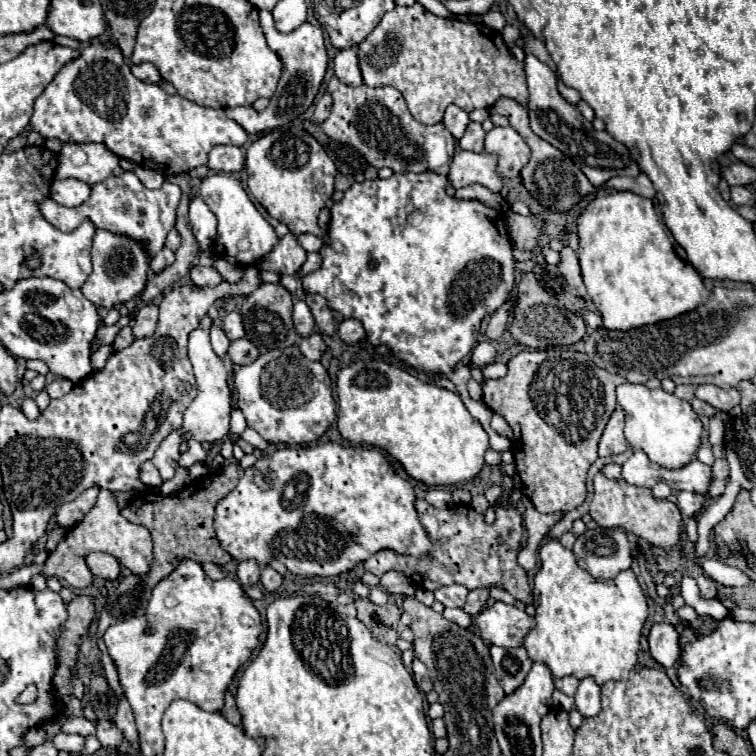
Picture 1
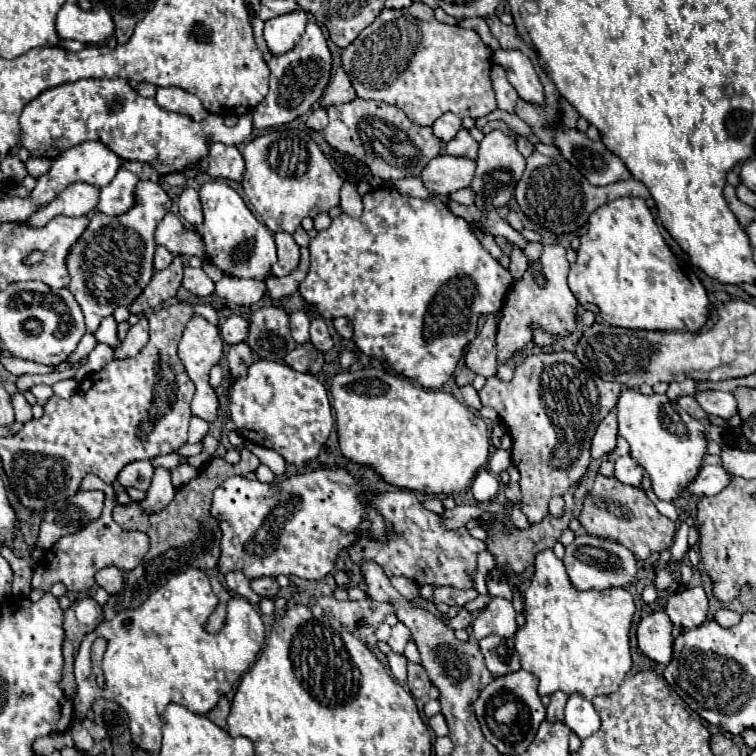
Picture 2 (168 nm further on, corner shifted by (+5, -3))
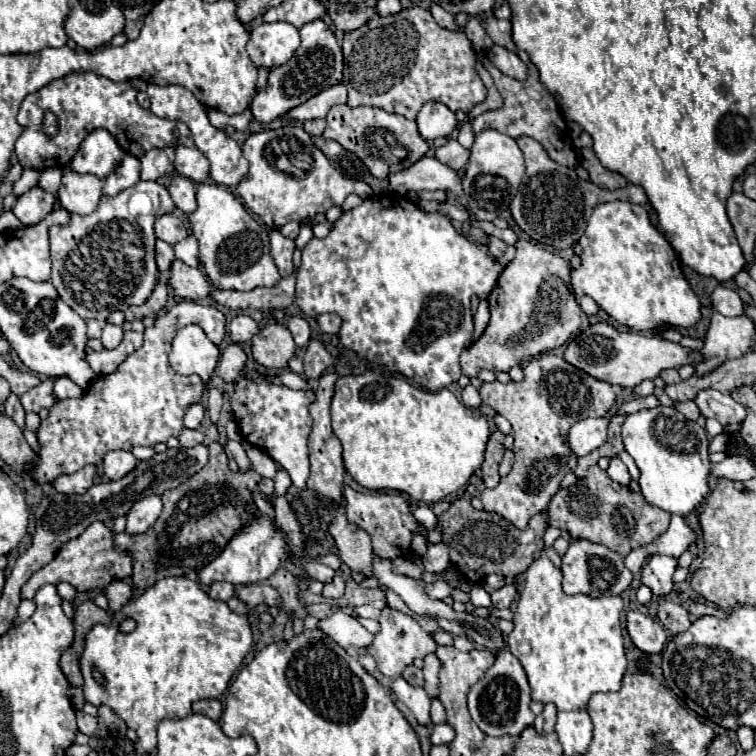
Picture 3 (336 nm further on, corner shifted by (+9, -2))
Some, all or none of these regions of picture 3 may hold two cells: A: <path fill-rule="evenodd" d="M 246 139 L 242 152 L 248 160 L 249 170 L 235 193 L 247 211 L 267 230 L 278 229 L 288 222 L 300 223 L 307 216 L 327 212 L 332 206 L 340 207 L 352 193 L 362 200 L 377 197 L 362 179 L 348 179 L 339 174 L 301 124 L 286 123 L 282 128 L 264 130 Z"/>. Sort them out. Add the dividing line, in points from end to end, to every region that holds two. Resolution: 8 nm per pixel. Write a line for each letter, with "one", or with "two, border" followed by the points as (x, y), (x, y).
A: one

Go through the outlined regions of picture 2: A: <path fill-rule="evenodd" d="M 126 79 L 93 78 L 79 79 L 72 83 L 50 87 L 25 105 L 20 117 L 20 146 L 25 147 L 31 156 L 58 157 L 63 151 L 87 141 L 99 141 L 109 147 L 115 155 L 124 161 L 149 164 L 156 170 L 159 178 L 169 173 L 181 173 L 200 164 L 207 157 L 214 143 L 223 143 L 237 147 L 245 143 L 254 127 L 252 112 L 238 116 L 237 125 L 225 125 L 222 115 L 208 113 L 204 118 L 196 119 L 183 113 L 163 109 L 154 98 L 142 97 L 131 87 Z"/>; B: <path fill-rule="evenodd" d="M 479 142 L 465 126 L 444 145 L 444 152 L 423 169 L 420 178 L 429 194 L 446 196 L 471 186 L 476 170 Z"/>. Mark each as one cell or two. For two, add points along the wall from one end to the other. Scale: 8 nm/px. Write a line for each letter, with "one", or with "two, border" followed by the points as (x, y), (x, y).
A: one
B: two, border (443, 152), (455, 156), (466, 156), (475, 160)

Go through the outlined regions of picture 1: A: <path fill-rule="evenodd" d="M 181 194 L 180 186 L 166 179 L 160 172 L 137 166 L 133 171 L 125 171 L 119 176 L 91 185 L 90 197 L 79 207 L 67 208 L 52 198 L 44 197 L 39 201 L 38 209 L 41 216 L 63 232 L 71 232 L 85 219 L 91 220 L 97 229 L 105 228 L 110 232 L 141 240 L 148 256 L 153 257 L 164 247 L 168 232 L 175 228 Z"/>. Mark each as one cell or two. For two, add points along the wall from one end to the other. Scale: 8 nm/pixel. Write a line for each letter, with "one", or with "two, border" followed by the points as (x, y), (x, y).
A: two, border (133, 171), (149, 188), (159, 187), (165, 178)

